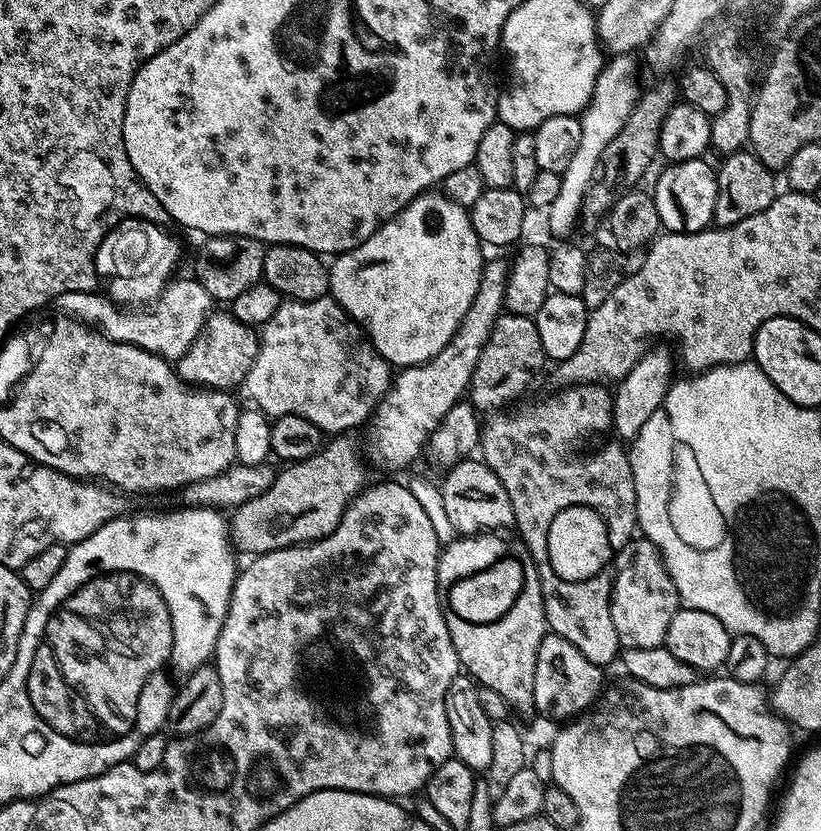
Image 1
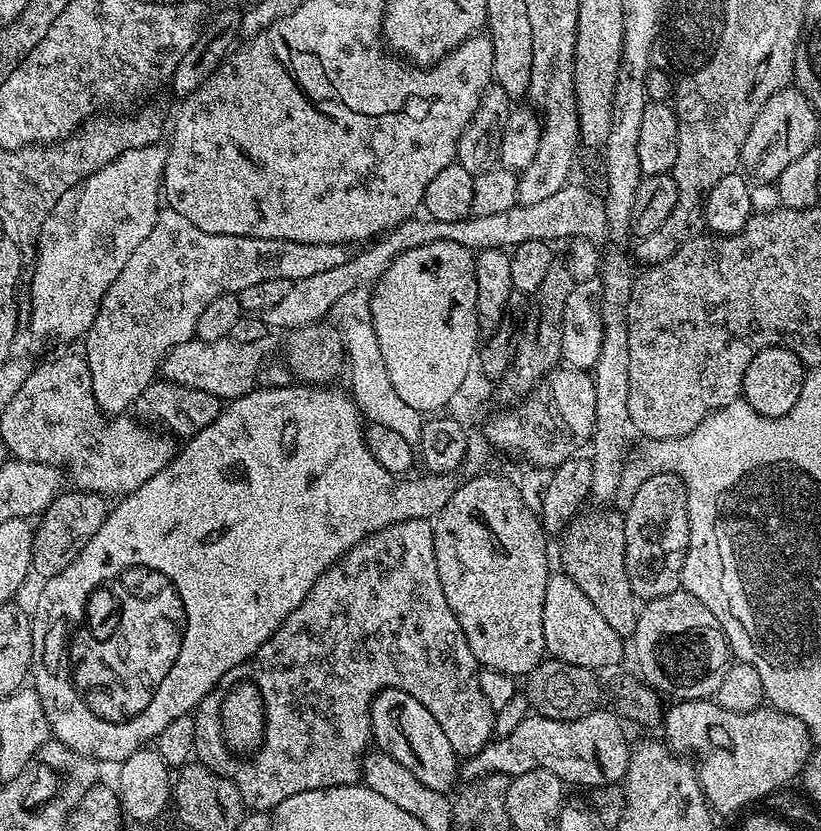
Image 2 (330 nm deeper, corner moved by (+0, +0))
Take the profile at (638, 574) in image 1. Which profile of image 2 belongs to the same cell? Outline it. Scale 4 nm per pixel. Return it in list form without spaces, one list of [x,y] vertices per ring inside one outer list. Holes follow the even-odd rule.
[[[661,470],[645,475],[628,509],[623,509],[626,534],[626,570],[634,594],[644,602],[681,591],[680,575],[688,553],[690,522],[688,495],[678,474]]]

